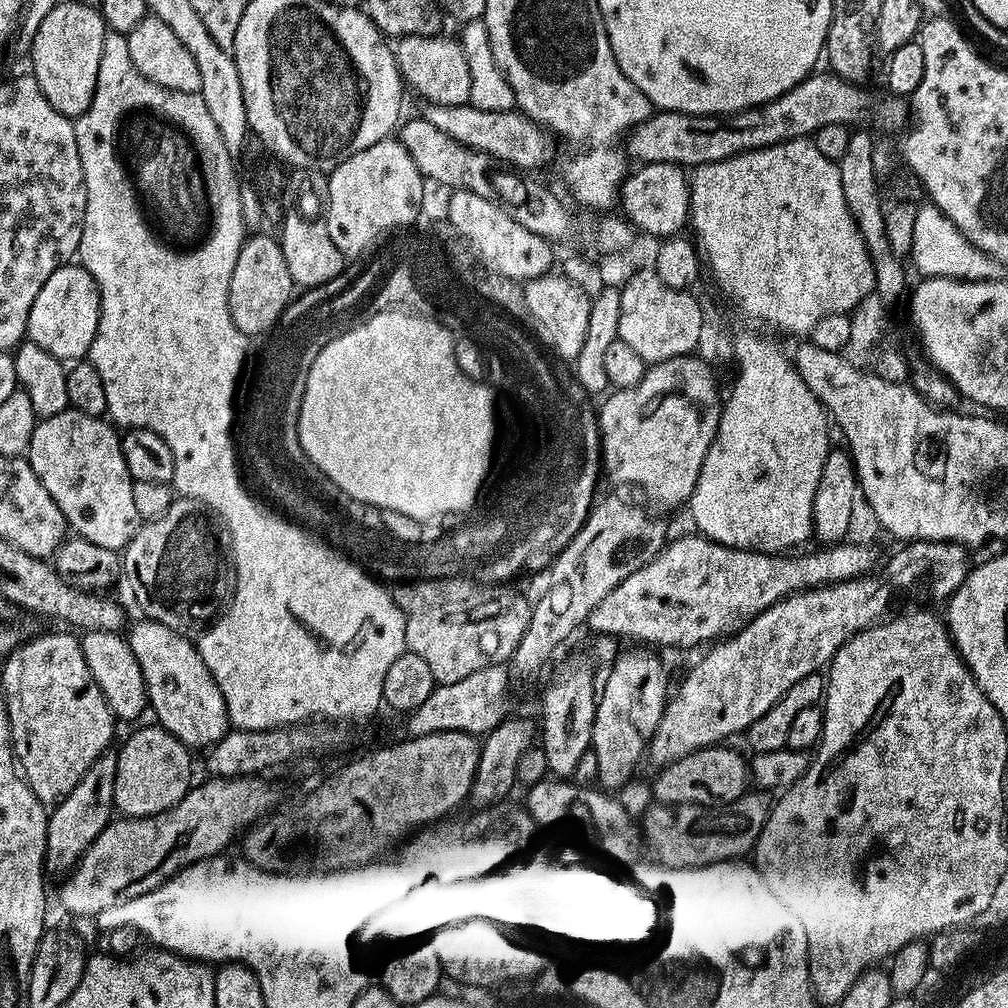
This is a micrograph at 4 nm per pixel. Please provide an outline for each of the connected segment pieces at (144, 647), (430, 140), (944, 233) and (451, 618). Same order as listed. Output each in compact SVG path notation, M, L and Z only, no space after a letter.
M140 618L130 628L126 639L130 650L134 650L134 658L138 658L138 666L142 666L150 712L160 719L159 727L174 734L190 750L211 748L228 733L230 725L222 690L218 690L218 682L214 682L206 662L202 662L199 647L189 637L162 626L157 620Z
M423 118L416 120L407 120L401 123L398 128L398 139L402 146L414 158L414 166L418 166L420 175L432 180L436 184L448 186L450 190L464 189L474 192L479 196L493 197L499 203L507 203L508 191L511 190L512 184L506 177L497 177L490 172L491 163L486 161L486 156L482 152L470 150L444 134L437 127L432 126L430 122Z
M931 202L923 203L916 211L912 226L912 260L923 277L950 277L958 280L991 280L997 277L997 261L976 248L957 230L943 211Z
M504 592L493 594L490 602L481 602L478 606L438 606L438 610L422 610L411 613L405 619L406 634L404 647L407 651L418 654L418 658L429 666L430 674L434 674L437 684L449 684L466 678L466 674L474 674L474 670L482 670L491 664L504 664L518 646L522 634L528 628L532 604L518 593Z

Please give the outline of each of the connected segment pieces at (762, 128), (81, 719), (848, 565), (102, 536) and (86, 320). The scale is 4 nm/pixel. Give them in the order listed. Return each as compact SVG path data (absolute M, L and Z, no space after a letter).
M823 71L811 73L802 83L795 84L776 99L738 112L699 116L696 113L657 111L629 133L626 140L627 155L640 164L676 164L683 168L693 168L724 161L751 149L805 139L831 123L862 128L867 125L865 122L868 118L886 132L900 132L907 127L911 107L905 97L891 95L878 101L872 93L862 91L859 85L831 71Z
M71 631L52 632L49 636L29 639L10 653L4 664L3 703L8 705L8 725L12 727L12 751L28 789L45 806L55 806L78 786L78 778L104 752L109 751L112 735L118 727L110 706L86 666L79 639Z
M695 535L696 536L684 536L678 539L675 537L674 539L671 539L668 544L665 545L664 549L660 551L650 563L644 567L640 567L634 573L630 574L630 577L619 583L618 586L616 586L614 590L612 590L610 594L608 594L588 616L586 621L587 627L590 626L594 631L596 631L596 634L610 635L614 638L621 638L620 636L632 636L640 640L660 644L662 646L676 646L680 644L684 648L690 648L710 639L710 641L717 639L720 635L723 635L726 632L724 630L728 629L729 626L733 625L732 627L735 627L751 620L753 617L762 613L777 601L797 591L805 591L807 589L817 588L827 584L834 584L836 582L857 578L860 575L865 575L873 569L871 567L876 560L876 552L870 545L860 544L858 542L854 542L854 540L848 540L839 544L817 548L818 550L808 554L792 556L796 554L773 554L764 553L757 549L730 548L726 547L725 544L719 544L716 541L709 540L709 538L703 535Z
M69 410L40 420L26 453L34 474L38 474L38 482L42 482L50 498L58 502L58 510L62 510L69 529L82 539L94 542L94 546L106 546L115 552L129 544L141 523L138 510L134 510L133 478L122 454L121 439L121 433L107 419Z
M76 262L61 264L46 278L46 286L38 290L34 306L30 306L27 339L42 346L61 362L80 362L87 357L90 346L98 334L100 321L100 291L94 278Z

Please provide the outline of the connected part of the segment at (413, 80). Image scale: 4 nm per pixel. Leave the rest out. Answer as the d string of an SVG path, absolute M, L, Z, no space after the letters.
M444 34L432 37L406 36L394 44L400 79L409 89L421 96L421 101L442 106L469 103L471 98L470 68L466 64L459 39L447 40Z

